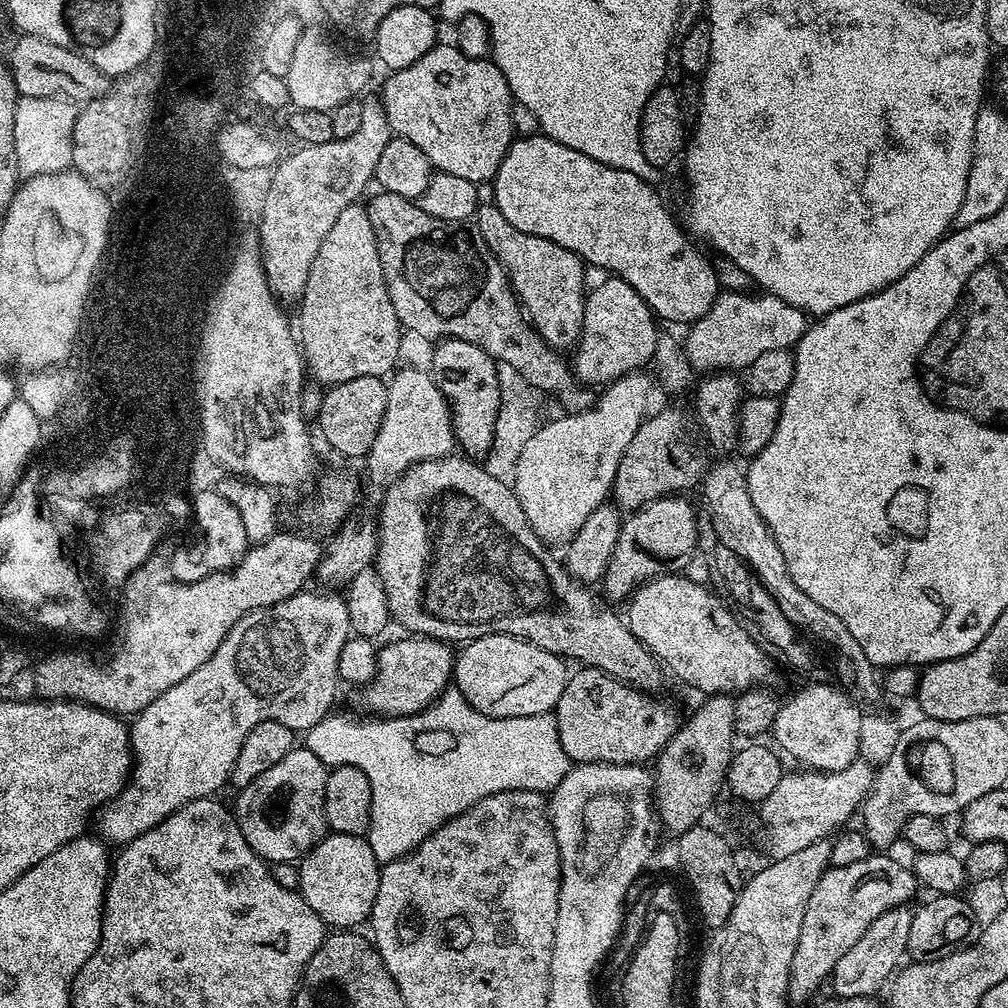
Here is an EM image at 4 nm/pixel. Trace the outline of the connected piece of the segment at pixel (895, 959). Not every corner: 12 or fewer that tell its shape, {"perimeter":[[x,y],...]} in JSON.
{"perimeter":[[891,908],[838,958],[837,997],[875,997],[908,951],[913,909]]}

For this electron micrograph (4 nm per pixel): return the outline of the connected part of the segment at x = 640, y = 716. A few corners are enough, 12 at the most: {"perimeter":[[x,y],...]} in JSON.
{"perimeter":[[587,666],[554,709],[576,764],[655,761],[678,729],[655,695]]}

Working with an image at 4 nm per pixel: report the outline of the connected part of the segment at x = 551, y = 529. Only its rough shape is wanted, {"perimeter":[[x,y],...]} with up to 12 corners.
{"perimeter":[[652,380],[541,423],[511,487],[549,545],[609,499]]}

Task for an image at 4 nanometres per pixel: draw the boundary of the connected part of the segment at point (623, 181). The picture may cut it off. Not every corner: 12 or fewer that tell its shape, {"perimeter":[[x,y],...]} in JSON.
{"perimeter":[[535,134],[496,209],[691,326],[722,285],[630,170]]}

